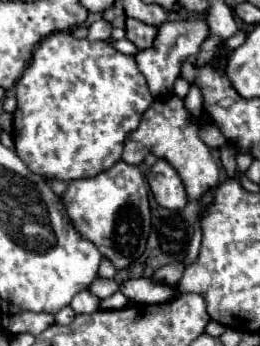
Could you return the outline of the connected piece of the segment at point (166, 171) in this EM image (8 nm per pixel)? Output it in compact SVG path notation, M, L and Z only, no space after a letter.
M157 159L157 163L151 167L151 171L147 175L147 181L161 207L167 207L167 209L185 207L187 193L185 193L183 181L165 159Z

